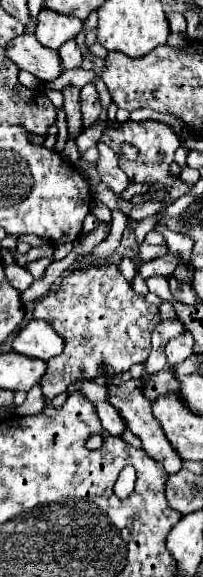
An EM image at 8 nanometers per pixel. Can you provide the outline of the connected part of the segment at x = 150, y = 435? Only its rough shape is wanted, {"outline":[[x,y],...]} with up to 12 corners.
{"outline":[[141,380],[107,386],[107,400],[167,474],[183,468],[141,394]]}

